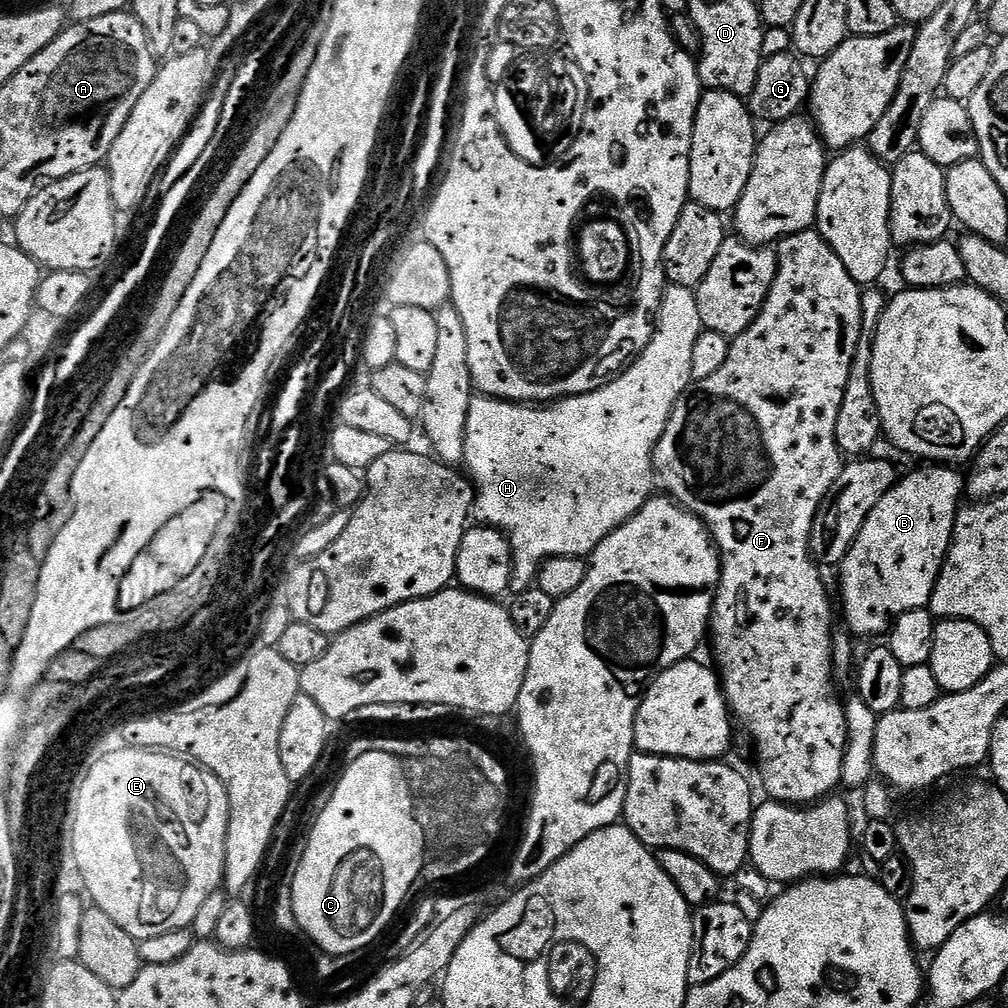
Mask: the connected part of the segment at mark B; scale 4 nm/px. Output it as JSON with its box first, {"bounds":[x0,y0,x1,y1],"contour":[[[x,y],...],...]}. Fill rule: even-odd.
{"bounds":[839,466,966,637],"contour":[[[920,466],[917,472],[905,475],[896,481],[896,484],[884,497],[878,502],[878,506],[874,506],[874,510],[870,510],[870,514],[866,518],[864,525],[860,527],[858,538],[850,546],[850,550],[846,554],[843,564],[839,565],[840,572],[840,600],[844,603],[844,620],[848,623],[847,631],[853,637],[856,636],[880,636],[883,637],[891,628],[893,620],[897,620],[902,614],[906,614],[910,610],[918,610],[919,608],[928,608],[930,598],[934,594],[934,586],[938,582],[938,574],[942,570],[944,560],[948,557],[948,548],[952,545],[952,531],[956,525],[956,513],[961,507],[960,495],[963,497],[966,492],[966,480],[963,475],[959,476],[952,466]]]}

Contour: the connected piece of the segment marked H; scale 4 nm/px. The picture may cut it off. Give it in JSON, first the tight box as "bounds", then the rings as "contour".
{"bounds":[463,286,702,593],"contour":[[[668,286],[664,289],[664,299],[660,302],[660,310],[654,325],[652,341],[645,346],[644,351],[635,357],[617,375],[609,379],[598,390],[587,392],[581,396],[567,396],[564,400],[558,400],[543,406],[530,404],[513,404],[511,400],[494,400],[483,394],[473,395],[470,402],[470,410],[466,418],[466,430],[464,431],[463,467],[468,467],[467,475],[474,481],[474,516],[477,521],[483,522],[487,527],[497,528],[504,533],[505,538],[512,548],[512,578],[511,591],[513,593],[524,592],[533,587],[536,574],[540,571],[540,565],[551,556],[579,556],[591,557],[593,550],[618,526],[622,526],[636,511],[641,508],[653,495],[654,473],[652,471],[652,455],[657,442],[662,438],[666,430],[666,422],[674,410],[674,406],[680,397],[688,391],[693,383],[692,359],[694,358],[694,342],[698,342],[702,325],[698,314],[698,302],[696,294],[690,288],[677,288]]]}

